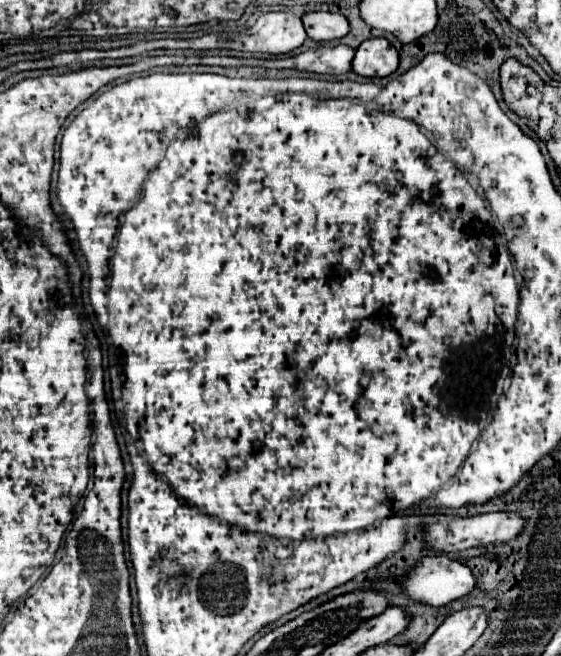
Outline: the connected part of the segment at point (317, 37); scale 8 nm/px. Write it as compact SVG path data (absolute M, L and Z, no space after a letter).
M310 12L302 16L306 34L314 42L330 42L348 34L348 20L334 12Z

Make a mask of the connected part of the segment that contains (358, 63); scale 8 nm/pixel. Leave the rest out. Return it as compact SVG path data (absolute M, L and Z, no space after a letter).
M386 38L364 40L354 56L352 70L360 76L390 76L398 68L398 50Z

